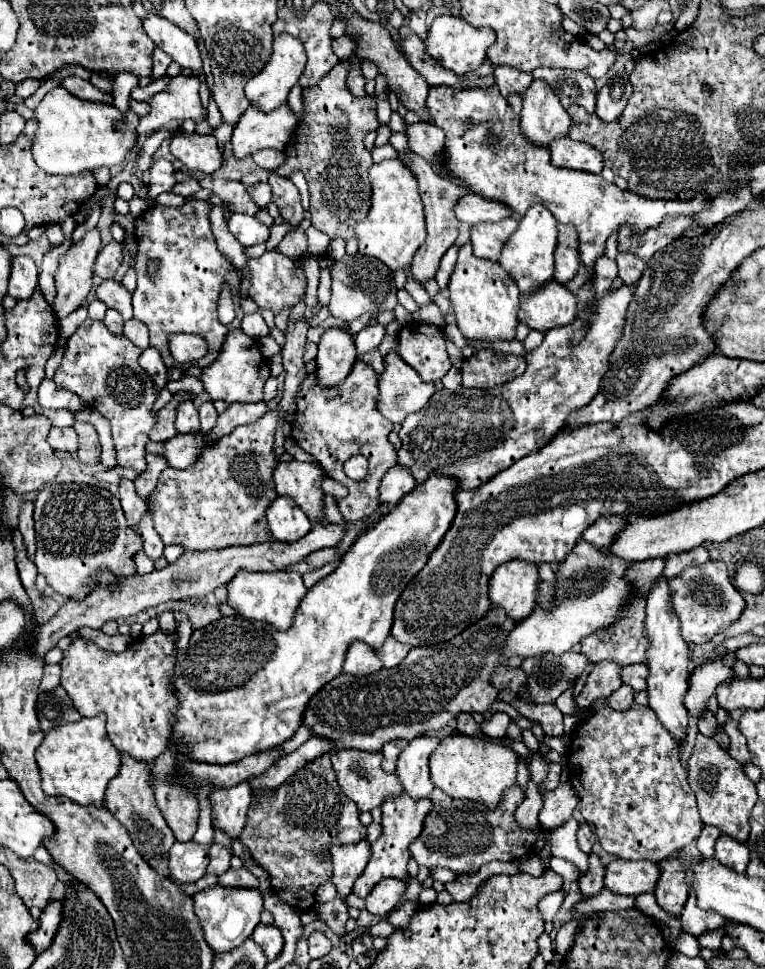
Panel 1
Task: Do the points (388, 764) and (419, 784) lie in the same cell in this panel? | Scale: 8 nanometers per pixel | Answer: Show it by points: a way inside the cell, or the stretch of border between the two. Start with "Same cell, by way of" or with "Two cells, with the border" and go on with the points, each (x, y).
Two cells, with the border (395, 773), (396, 763), (399, 754), (408, 746), (408, 741)

